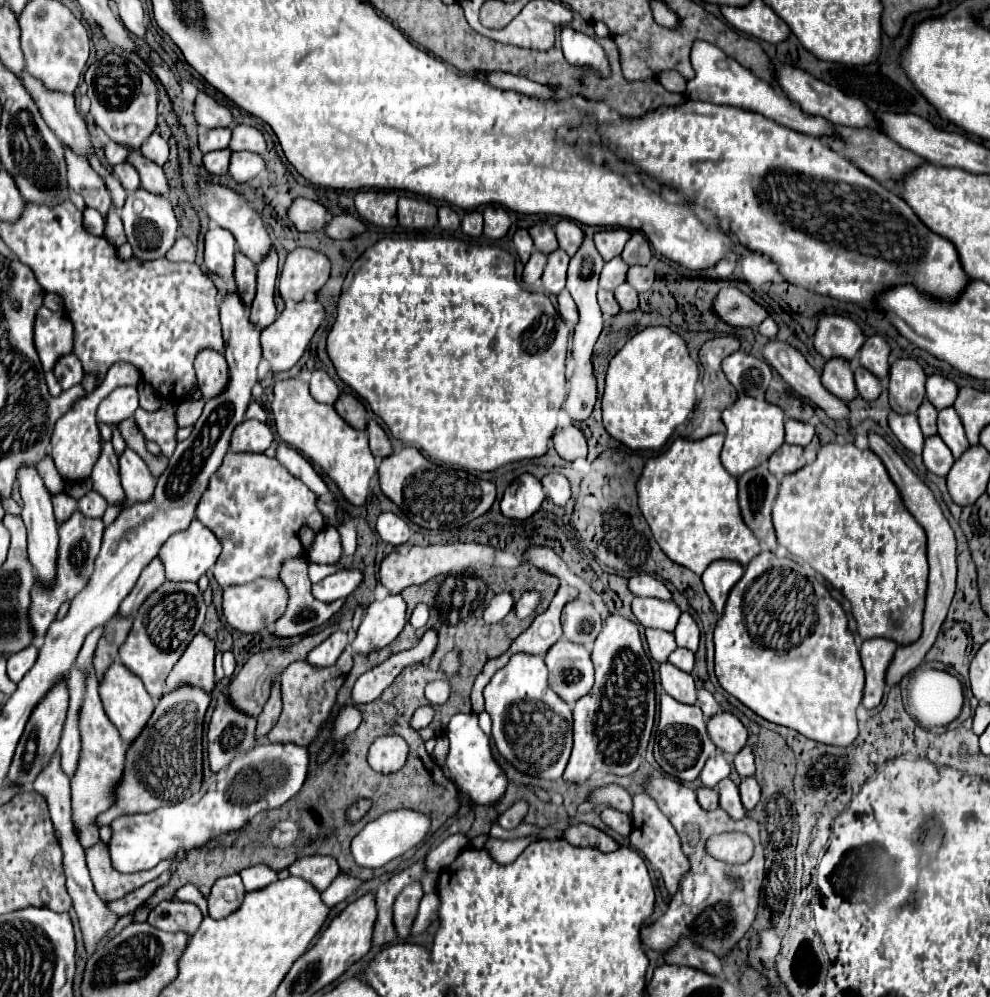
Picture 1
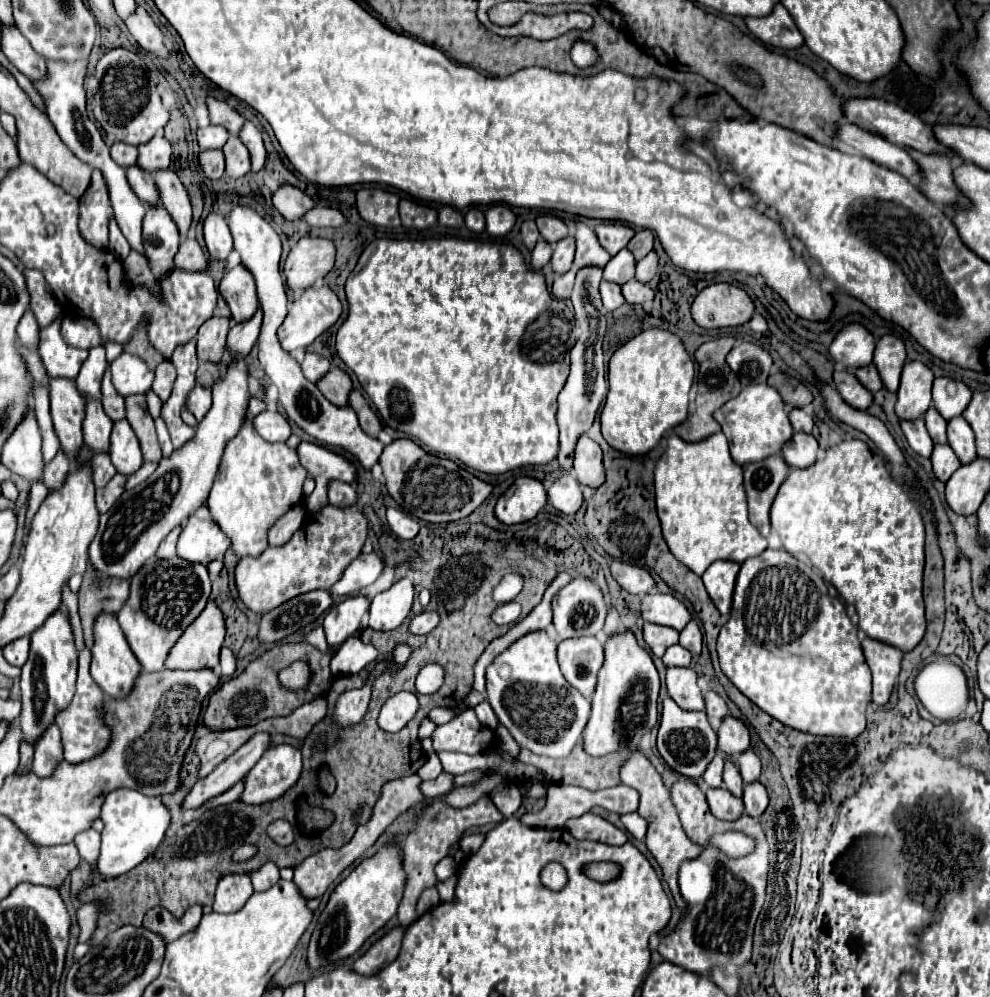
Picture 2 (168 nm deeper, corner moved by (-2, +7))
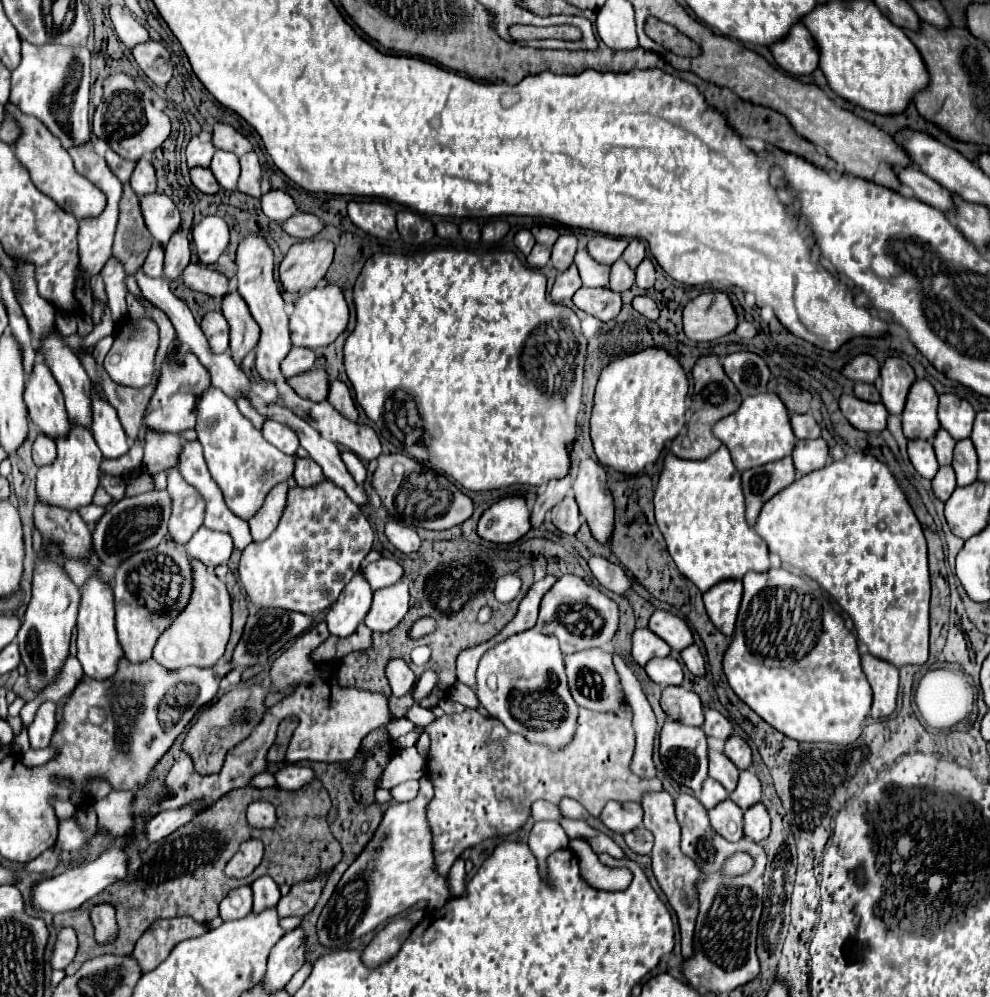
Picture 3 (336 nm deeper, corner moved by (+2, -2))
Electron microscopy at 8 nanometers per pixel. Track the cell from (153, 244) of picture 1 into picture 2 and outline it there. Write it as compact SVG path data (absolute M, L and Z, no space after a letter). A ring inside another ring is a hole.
M163 206L149 208L143 220L143 242L149 268L157 278L173 272L173 258L179 248L179 232Z

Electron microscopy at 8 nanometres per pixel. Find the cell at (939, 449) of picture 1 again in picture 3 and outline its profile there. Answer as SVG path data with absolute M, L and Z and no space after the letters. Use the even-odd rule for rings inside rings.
M945 465L945 467L939 467L937 475L931 479L931 485L933 485L933 493L937 499L949 499L949 495L953 493L953 487L957 485L955 483L955 471L951 465Z

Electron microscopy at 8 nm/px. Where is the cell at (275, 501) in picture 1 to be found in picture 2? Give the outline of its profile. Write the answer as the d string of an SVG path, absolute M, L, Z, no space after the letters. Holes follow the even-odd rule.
M251 418L227 442L221 464L209 494L211 518L231 538L237 556L259 556L265 550L267 530L281 518L291 504L303 498L303 482L307 478L297 452L283 442L267 442L255 430Z

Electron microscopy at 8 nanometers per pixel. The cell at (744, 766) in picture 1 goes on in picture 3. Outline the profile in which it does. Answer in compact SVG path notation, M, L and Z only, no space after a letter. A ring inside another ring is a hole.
M753 769L741 771L741 775L739 775L739 785L737 785L737 789L735 789L729 797L731 797L743 811L745 811L749 805L761 801L761 783L759 783L759 779L757 779L757 775L755 775Z

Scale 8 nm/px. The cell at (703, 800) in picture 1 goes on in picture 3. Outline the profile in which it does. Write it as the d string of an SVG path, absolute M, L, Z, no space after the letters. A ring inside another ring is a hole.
M725 799L717 803L717 807L709 809L709 821L713 829L729 841L743 837L743 811L731 799Z

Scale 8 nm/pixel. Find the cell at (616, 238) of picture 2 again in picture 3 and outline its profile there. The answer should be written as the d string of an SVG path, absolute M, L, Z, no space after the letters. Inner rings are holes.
M595 233L591 239L589 239L589 255L603 263L603 265L611 265L615 263L623 251L627 249L627 243L629 239L621 239L621 237L609 237L609 235L603 235L603 233Z

